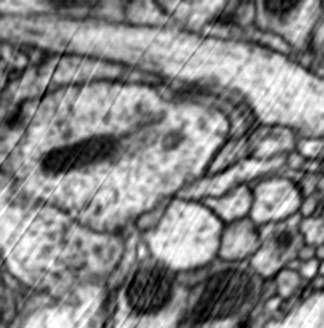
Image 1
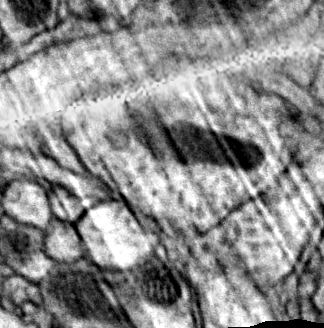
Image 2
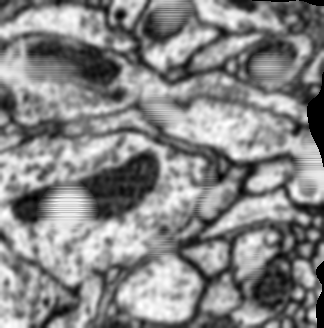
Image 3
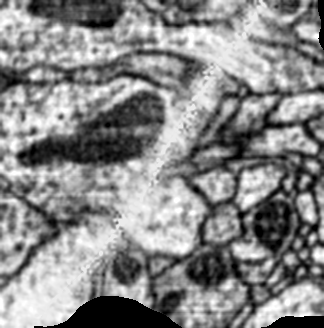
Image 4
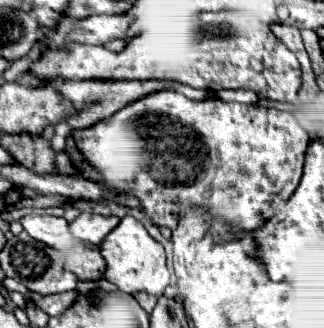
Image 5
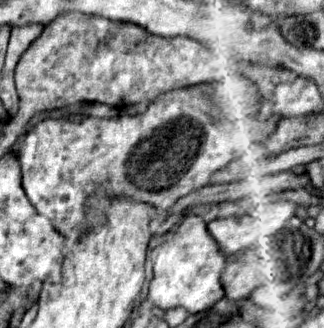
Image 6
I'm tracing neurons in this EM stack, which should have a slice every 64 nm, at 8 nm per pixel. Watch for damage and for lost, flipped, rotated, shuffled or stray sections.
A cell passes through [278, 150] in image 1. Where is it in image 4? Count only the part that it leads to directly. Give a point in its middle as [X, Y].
[304, 107]

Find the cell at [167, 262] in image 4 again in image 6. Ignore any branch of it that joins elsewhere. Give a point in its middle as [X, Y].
[174, 318]

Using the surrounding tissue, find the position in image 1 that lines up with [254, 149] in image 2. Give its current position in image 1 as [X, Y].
[48, 156]

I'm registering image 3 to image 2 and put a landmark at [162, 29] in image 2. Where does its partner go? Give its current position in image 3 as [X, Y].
[128, 91]

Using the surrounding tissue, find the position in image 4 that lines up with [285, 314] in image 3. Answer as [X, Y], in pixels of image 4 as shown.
[287, 253]

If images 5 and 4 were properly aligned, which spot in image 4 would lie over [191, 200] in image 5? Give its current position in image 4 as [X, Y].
[93, 175]

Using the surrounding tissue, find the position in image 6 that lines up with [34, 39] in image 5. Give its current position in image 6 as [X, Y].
[273, 38]

